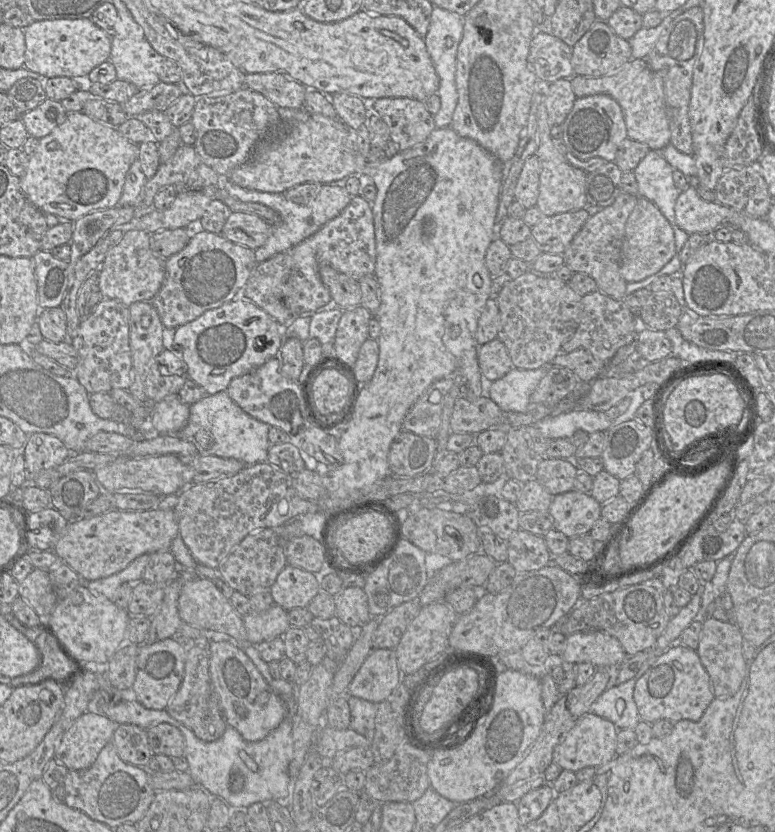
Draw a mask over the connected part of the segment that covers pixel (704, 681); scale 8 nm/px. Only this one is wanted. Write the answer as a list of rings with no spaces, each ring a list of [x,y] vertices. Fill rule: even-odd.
[[[674,643],[655,659],[633,692],[641,720],[650,724],[661,719],[698,721],[714,697],[710,676],[697,651],[681,643]]]

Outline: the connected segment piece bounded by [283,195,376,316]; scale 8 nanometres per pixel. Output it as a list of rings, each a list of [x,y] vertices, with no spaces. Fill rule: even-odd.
[[[360,195],[352,197],[338,216],[293,246],[291,251],[293,266],[283,298],[284,305],[297,316],[313,315],[332,300],[329,290],[320,278],[320,265],[330,264],[355,280],[360,280],[366,275],[374,275],[376,241],[371,203]]]

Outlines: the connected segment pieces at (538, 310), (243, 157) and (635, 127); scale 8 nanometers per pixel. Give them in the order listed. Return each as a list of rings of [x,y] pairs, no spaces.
[[[529,270],[505,284],[493,297],[500,312],[497,338],[505,345],[515,368],[548,367],[579,326],[582,296],[556,277]]]
[[[243,87],[239,90],[196,97],[190,119],[197,137],[193,144],[202,161],[221,176],[249,159],[268,126],[280,121],[278,106],[261,93]]]
[[[630,59],[611,74],[599,77],[574,75],[570,80],[577,98],[606,94],[620,105],[624,114],[627,138],[644,143],[652,150],[660,150],[670,144],[671,132],[664,83],[662,78],[650,69],[646,59]]]

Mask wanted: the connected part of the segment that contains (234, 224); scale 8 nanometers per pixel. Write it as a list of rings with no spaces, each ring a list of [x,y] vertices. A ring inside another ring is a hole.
[[[232,212],[220,234],[233,243],[255,250],[265,244],[271,234],[271,227],[257,215]]]

